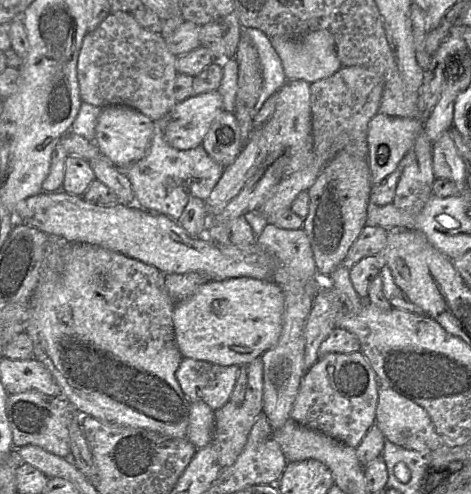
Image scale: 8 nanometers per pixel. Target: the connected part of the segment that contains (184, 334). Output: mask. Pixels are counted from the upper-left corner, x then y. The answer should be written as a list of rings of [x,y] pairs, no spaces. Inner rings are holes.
[[[239,277],[208,281],[193,295],[174,305],[173,324],[178,349],[183,358],[221,366],[246,366],[277,344],[282,331],[284,309],[284,291],[273,280]]]

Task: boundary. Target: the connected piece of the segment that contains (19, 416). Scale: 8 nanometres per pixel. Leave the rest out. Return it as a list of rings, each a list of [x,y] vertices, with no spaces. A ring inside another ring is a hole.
[[[35,390],[9,394],[6,402],[6,412],[14,448],[34,445],[61,458],[70,455],[70,424],[74,421],[80,422],[83,417],[63,397],[52,397]]]

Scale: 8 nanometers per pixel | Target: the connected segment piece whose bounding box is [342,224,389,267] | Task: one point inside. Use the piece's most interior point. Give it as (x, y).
(372, 240)

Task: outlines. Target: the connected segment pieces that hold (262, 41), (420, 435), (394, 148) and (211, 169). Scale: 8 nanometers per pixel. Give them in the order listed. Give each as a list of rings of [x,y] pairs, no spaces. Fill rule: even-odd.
[[[255,28],[242,29],[253,42],[259,58],[259,64],[263,77],[263,86],[253,108],[254,115],[259,112],[264,102],[285,83],[282,61],[270,43],[270,39],[261,30]]]
[[[379,384],[375,424],[393,444],[416,452],[431,453],[445,445],[437,434],[430,416],[418,404]]]
[[[379,111],[371,119],[367,130],[367,158],[372,185],[400,169],[401,161],[423,128],[424,120],[419,117],[392,117]],[[380,145],[387,146],[389,151],[384,164],[378,162],[377,149]]]
[[[167,114],[153,121],[154,132],[146,155],[139,161],[126,167],[118,167],[118,169],[131,184],[134,205],[178,221],[191,198],[206,201],[219,181],[224,167],[213,160],[201,145],[189,150],[178,150],[171,147],[164,137],[169,120],[170,116]]]

